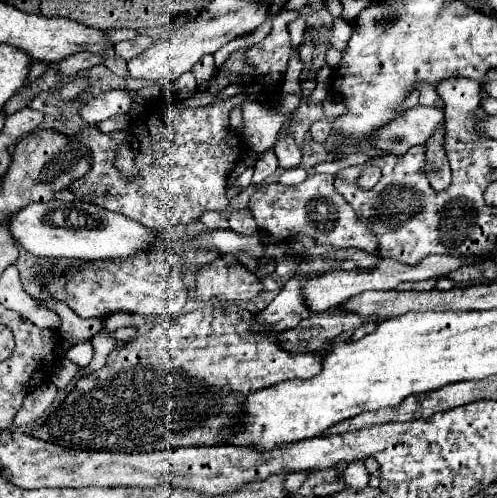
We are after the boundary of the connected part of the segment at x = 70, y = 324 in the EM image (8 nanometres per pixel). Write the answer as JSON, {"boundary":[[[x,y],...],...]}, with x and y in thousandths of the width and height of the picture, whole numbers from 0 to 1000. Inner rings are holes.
{"boundary":[[[76,598],[76,610],[89,614],[89,618],[109,622],[109,627],[117,627],[125,635],[129,667],[117,667],[117,671],[125,679],[141,683],[145,691],[157,691],[157,687],[169,687],[169,683],[185,683],[209,659],[209,643],[169,643],[169,639],[153,635],[129,606]]]}

